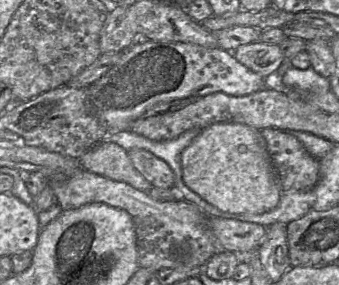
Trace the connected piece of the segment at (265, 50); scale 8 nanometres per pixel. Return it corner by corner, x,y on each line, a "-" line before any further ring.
262,41
239,46
235,50
237,60
263,78
277,69
286,60
280,45

